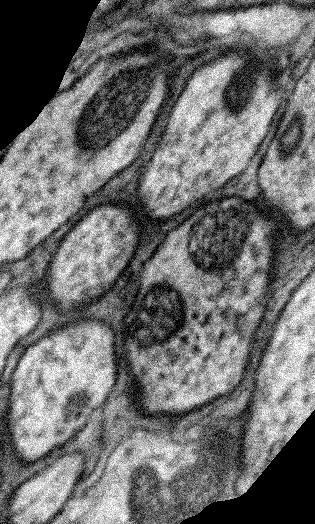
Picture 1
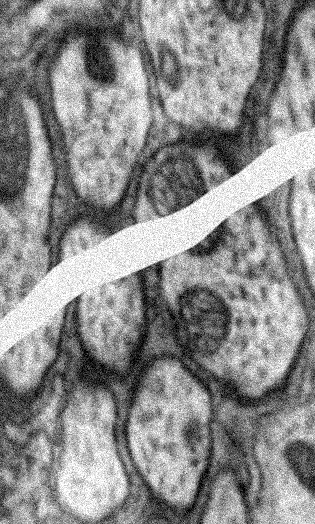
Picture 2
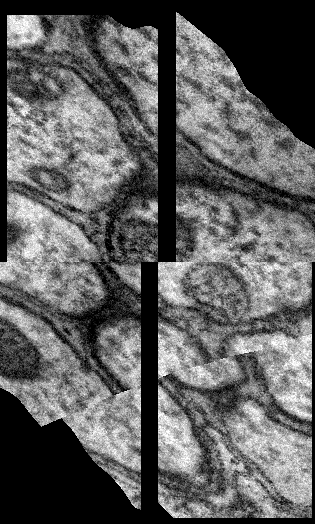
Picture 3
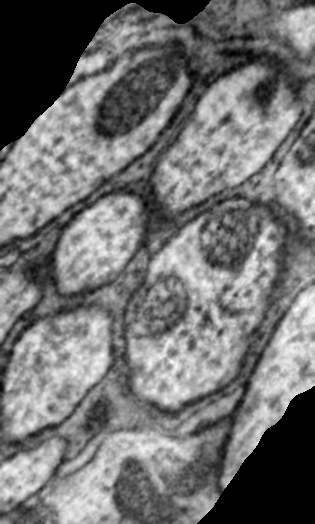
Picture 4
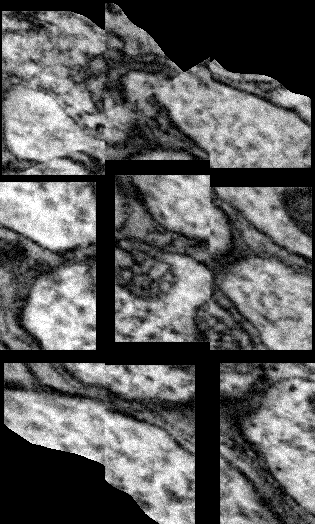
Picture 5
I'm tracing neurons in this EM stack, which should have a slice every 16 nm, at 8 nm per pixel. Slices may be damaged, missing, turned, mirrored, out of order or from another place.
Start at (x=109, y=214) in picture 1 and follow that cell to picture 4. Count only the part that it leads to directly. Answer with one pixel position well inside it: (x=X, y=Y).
(x=99, y=243)

